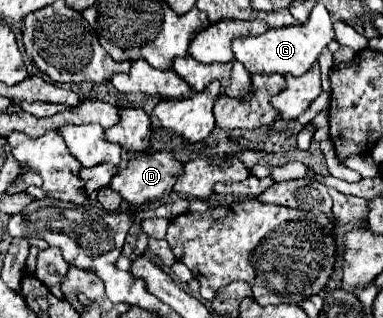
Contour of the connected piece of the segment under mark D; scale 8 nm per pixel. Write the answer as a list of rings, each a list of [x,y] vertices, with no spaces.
[[[164,147],[164,149],[156,151],[154,155],[138,155],[138,157],[132,157],[128,161],[128,167],[122,169],[110,181],[110,187],[114,191],[118,191],[126,203],[130,203],[134,209],[138,209],[138,207],[156,203],[158,199],[168,199],[178,173],[182,173],[182,163],[174,157],[174,153],[170,149]]]

